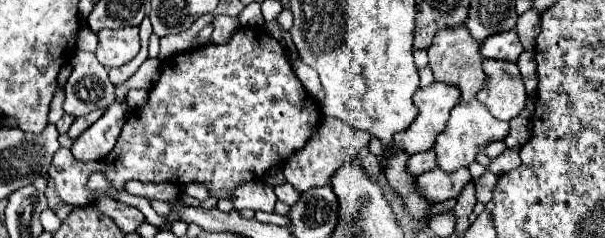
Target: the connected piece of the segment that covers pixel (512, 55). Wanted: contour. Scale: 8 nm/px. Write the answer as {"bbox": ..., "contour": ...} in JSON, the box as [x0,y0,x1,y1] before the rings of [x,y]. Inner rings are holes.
{"bbox":[480,31,524,63],"contour":[[[504,31],[504,33],[496,33],[496,35],[488,37],[482,43],[480,51],[482,51],[482,57],[516,63],[524,49],[522,49],[522,43],[518,41],[518,35],[514,31]]]}

